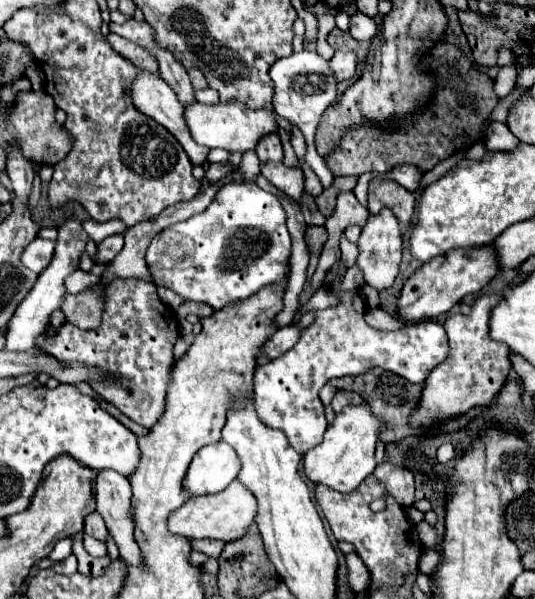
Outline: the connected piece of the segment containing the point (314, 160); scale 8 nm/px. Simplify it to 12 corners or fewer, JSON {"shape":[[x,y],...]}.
{"shape":[[302,50],[274,62],[276,114],[306,140],[306,164],[328,188],[334,174],[314,146],[338,96],[328,62]]}

